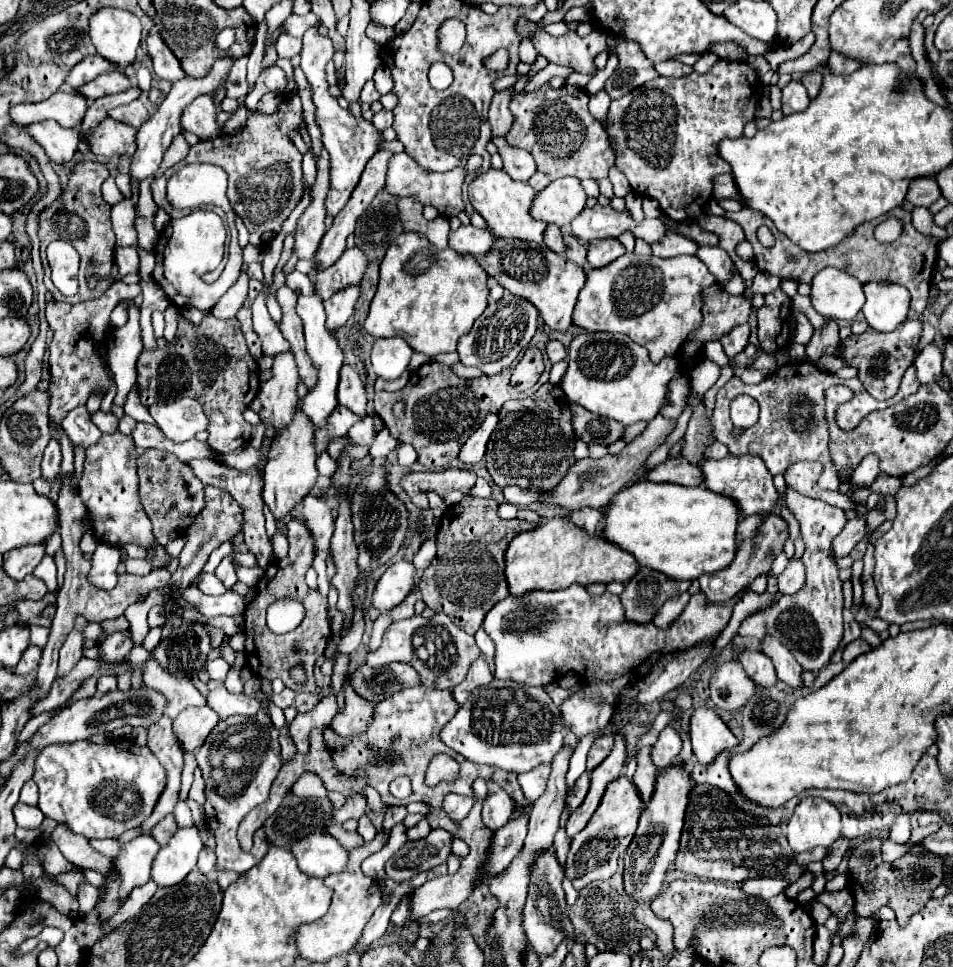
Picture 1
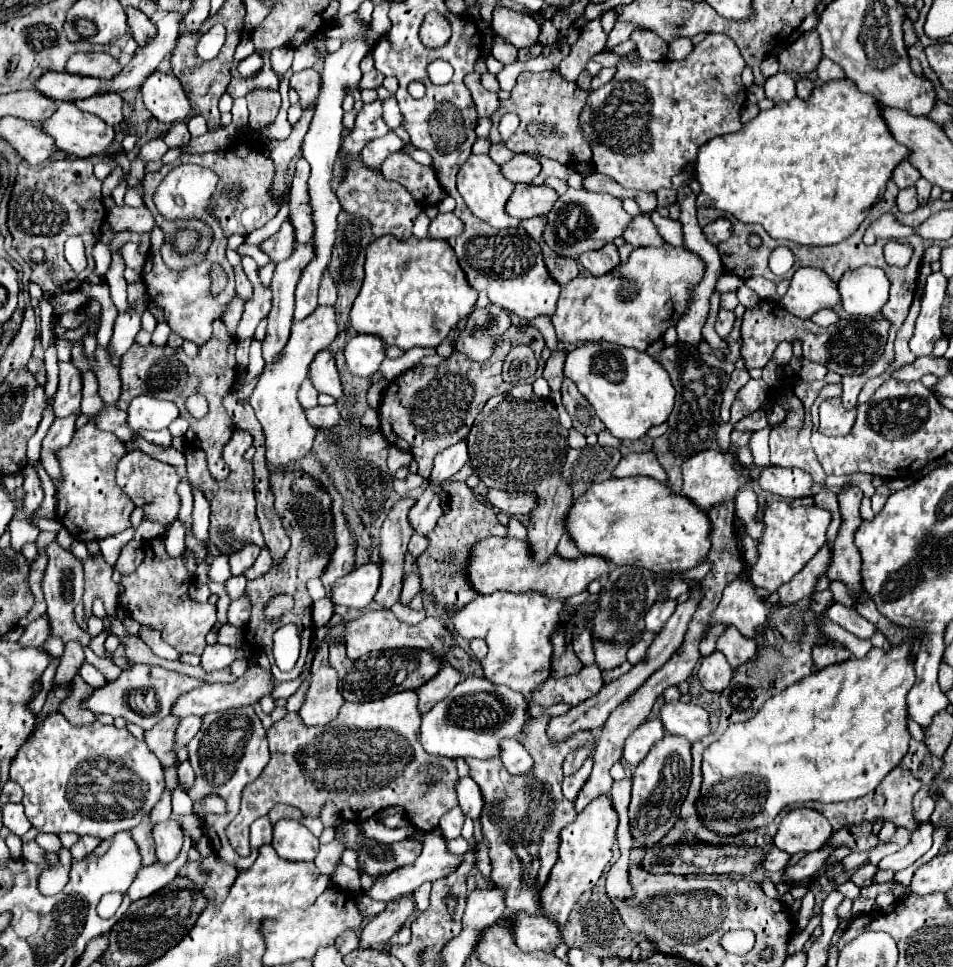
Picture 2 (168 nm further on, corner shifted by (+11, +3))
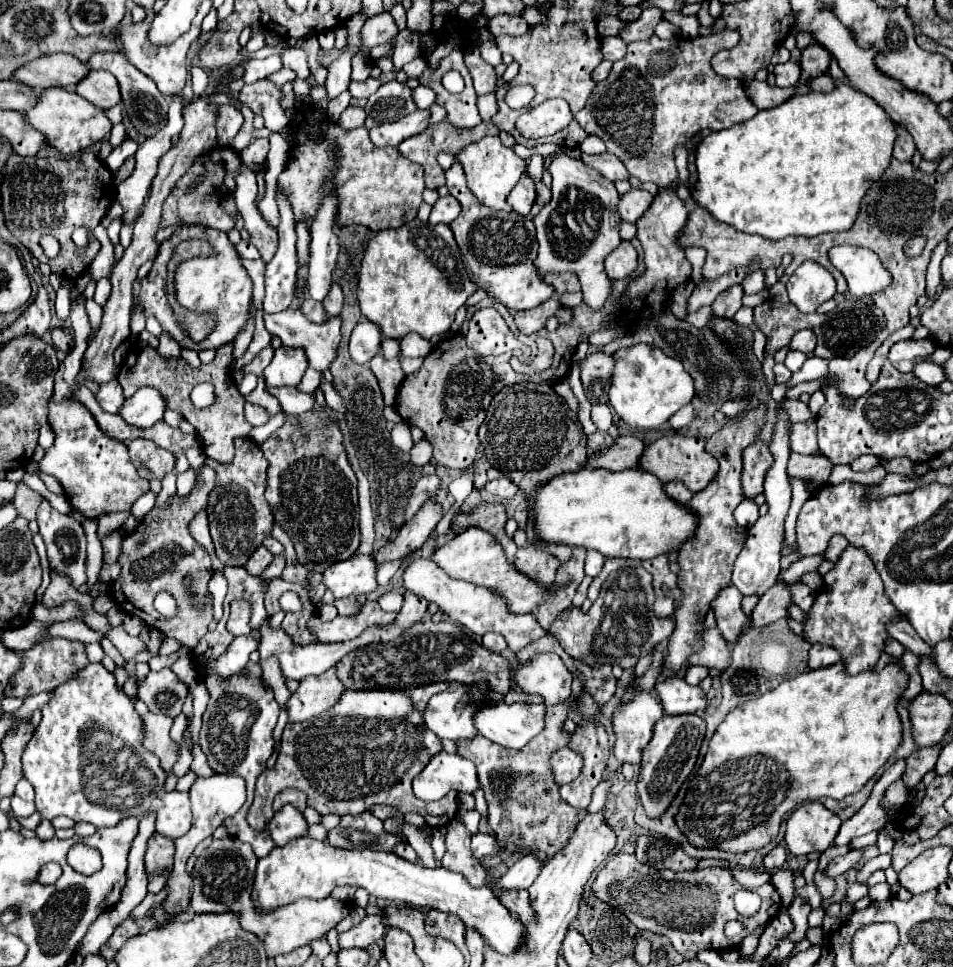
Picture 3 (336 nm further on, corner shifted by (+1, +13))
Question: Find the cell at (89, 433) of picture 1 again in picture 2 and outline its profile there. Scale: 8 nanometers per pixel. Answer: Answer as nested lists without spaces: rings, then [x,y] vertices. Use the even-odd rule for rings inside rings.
[[[60,363],[60,383],[54,397],[56,417],[66,417],[70,413],[80,413],[82,399],[82,377],[72,363]]]

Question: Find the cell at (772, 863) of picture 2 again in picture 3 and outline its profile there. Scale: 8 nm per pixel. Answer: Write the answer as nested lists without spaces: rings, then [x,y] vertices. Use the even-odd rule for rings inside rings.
[[[782,843],[776,845],[776,847],[764,857],[764,867],[766,867],[768,871],[780,869],[784,863],[786,863],[786,847],[784,847]]]

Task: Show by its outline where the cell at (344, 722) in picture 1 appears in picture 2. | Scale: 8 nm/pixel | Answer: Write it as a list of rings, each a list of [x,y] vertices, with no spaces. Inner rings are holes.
[[[322,667],[310,677],[306,701],[302,703],[298,717],[304,725],[326,725],[336,719],[340,705],[344,703],[338,691],[338,675],[332,667]]]

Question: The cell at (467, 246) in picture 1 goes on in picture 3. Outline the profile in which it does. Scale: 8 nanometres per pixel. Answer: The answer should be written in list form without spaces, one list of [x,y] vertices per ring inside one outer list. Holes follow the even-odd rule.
[[[446,195],[434,203],[432,213],[430,213],[430,223],[432,225],[438,225],[438,223],[450,225],[458,215],[460,215],[460,203],[452,195]]]

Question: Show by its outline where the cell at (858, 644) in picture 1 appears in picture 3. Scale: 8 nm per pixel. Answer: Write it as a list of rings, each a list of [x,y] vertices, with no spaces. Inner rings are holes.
[[[812,645],[810,649],[810,669],[818,669],[818,667],[824,667],[824,665],[832,665],[832,663],[838,663],[840,661],[840,655],[838,651],[834,651],[834,647],[826,647],[826,645]]]

